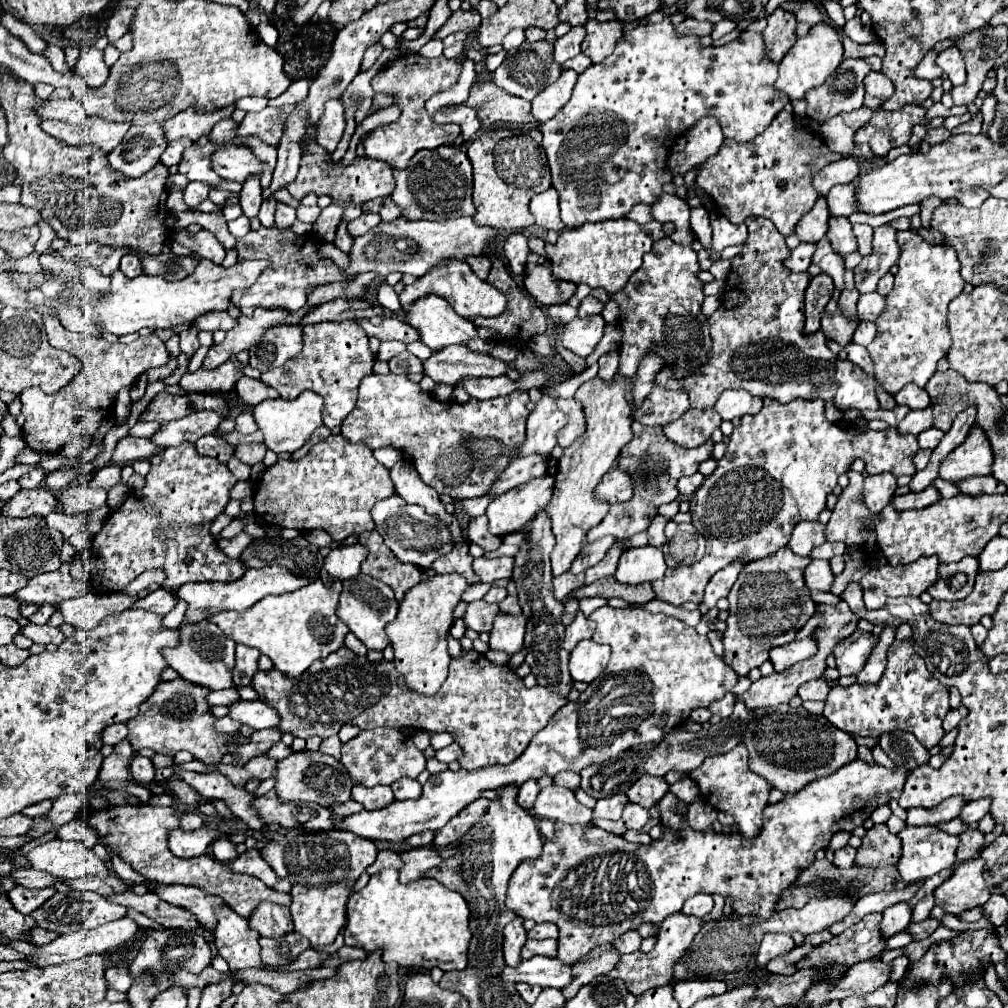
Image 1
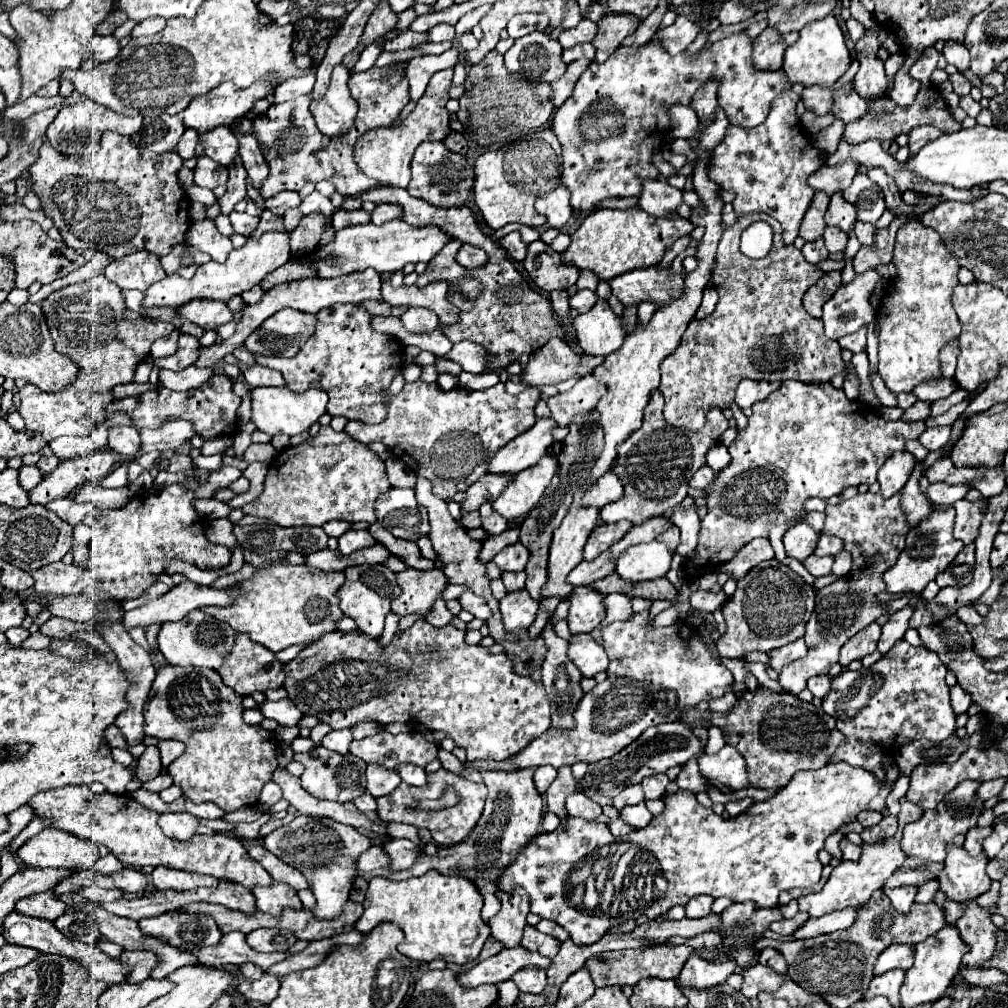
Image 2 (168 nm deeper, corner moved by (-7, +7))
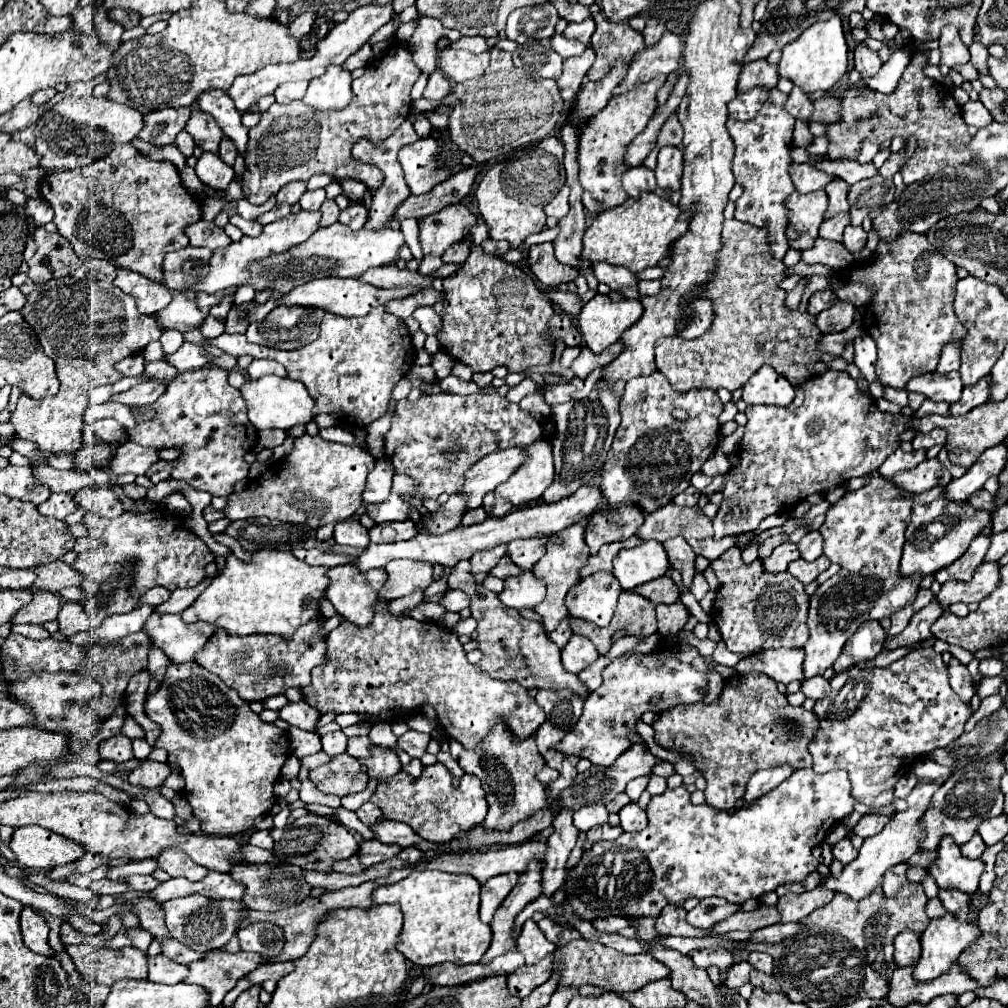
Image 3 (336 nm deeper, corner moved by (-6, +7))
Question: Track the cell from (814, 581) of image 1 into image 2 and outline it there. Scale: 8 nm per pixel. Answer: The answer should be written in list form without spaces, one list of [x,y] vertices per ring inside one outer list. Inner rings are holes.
[[[806,557],[802,561],[802,565],[808,569],[808,573],[812,577],[822,577],[822,575],[828,575],[830,569],[832,569],[832,563],[834,563],[834,557]]]

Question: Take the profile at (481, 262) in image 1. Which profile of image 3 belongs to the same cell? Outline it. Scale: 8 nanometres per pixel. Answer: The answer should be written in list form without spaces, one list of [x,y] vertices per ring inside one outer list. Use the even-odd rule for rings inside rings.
[[[459,241],[455,243],[453,247],[449,247],[445,253],[443,253],[443,263],[455,263],[455,265],[463,265],[469,257],[469,245],[465,241]]]

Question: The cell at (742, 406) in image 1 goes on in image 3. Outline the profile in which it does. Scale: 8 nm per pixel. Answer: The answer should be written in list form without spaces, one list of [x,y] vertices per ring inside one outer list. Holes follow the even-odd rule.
[[[761,367],[745,385],[743,385],[743,401],[745,403],[773,403],[787,407],[795,397],[795,387],[785,381],[773,367]]]

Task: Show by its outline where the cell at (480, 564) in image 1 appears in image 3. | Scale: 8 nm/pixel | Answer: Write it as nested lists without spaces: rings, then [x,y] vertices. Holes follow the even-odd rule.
[[[533,537],[533,539],[511,541],[507,555],[521,569],[531,569],[545,555],[545,543],[547,541],[549,541],[549,537]]]

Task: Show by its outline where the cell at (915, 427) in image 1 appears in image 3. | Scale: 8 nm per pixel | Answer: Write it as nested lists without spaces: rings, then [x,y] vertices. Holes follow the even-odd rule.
[[[989,377],[981,379],[977,385],[973,387],[965,387],[961,393],[961,399],[957,403],[951,403],[949,413],[951,415],[963,415],[967,411],[971,411],[973,407],[985,403],[989,399]]]

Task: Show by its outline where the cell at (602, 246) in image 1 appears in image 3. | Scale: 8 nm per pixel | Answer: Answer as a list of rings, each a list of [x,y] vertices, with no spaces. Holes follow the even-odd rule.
[[[641,193],[639,199],[627,199],[623,205],[603,211],[593,219],[585,231],[581,259],[591,265],[609,261],[611,265],[623,265],[635,273],[655,267],[669,257],[673,243],[689,229],[689,221],[679,219],[679,215],[677,205],[655,193]]]

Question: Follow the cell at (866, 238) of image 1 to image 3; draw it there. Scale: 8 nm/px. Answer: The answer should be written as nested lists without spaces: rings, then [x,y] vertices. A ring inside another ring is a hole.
[[[849,225],[845,229],[845,241],[843,241],[843,245],[845,245],[847,251],[851,251],[851,253],[861,251],[865,247],[865,243],[867,243],[867,231],[863,227]]]

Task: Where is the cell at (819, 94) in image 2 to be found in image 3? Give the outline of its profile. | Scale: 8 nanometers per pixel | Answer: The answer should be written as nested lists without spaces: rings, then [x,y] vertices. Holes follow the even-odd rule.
[[[793,87],[789,101],[785,103],[785,109],[795,117],[795,119],[809,119],[813,115],[813,101],[809,99],[809,95],[803,89]]]

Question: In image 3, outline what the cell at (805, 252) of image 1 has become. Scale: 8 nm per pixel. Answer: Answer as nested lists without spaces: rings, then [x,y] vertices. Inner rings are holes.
[[[817,237],[815,245],[801,253],[801,261],[809,263],[809,265],[823,263],[823,265],[829,265],[833,271],[843,271],[843,269],[851,267],[853,255],[841,243],[825,241],[825,239]]]

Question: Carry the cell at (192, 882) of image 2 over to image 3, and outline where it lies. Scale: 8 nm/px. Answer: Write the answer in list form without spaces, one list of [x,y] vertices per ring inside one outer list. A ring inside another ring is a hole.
[[[167,849],[165,853],[161,853],[161,857],[157,857],[157,863],[171,877],[185,877],[189,881],[201,881],[207,875],[205,867],[189,861],[185,853],[179,853],[179,849]]]

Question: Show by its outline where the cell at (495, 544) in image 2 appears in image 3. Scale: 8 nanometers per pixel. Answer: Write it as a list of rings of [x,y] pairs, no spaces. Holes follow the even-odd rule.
[[[497,545],[495,549],[489,549],[489,551],[477,551],[471,557],[471,571],[489,573],[497,565],[497,561],[505,555],[505,551],[507,551],[507,545]]]

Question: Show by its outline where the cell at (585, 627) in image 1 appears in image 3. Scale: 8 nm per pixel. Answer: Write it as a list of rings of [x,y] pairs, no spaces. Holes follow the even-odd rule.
[[[595,573],[581,579],[573,589],[569,589],[565,605],[571,617],[585,619],[597,627],[609,625],[621,585],[609,573]]]

